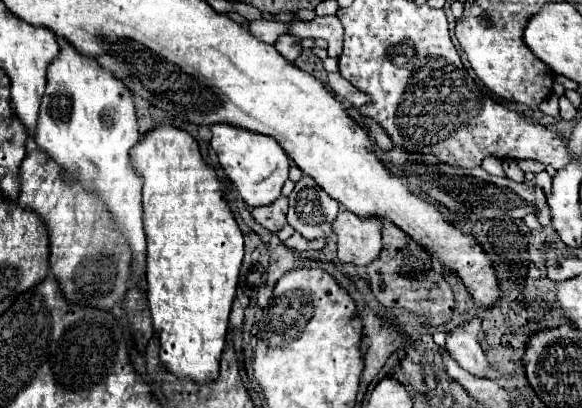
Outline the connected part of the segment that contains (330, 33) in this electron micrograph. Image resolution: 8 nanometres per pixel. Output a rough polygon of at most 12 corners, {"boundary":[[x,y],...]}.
{"boundary":[[316,16],[310,22],[292,20],[288,34],[324,38],[328,56],[343,50],[344,29],[336,16]]}

